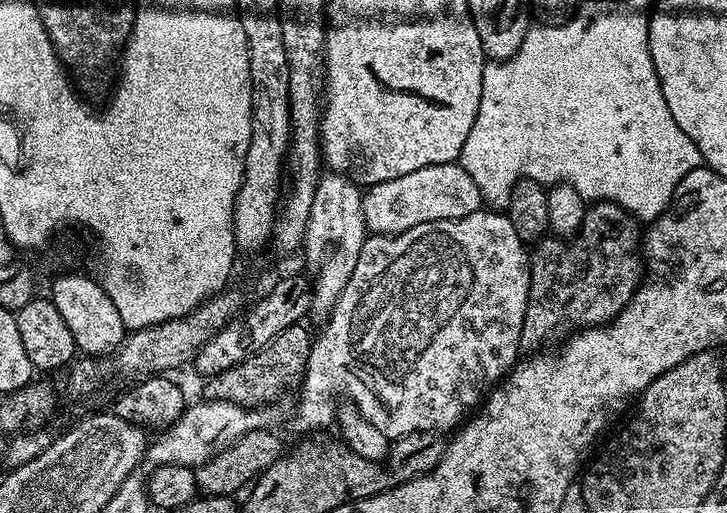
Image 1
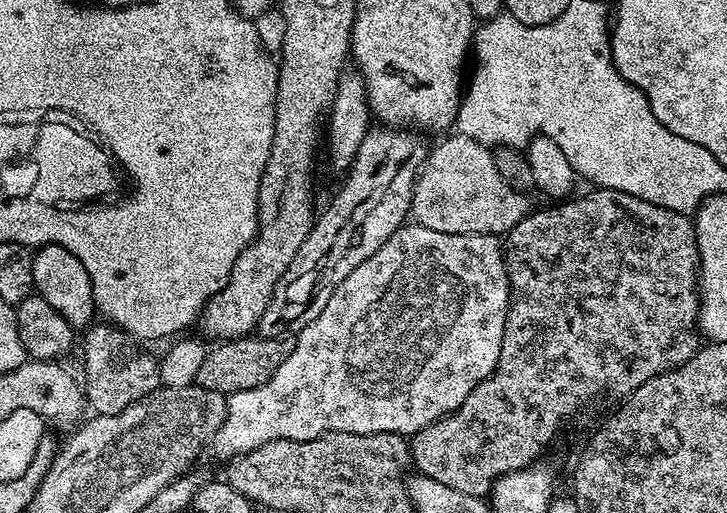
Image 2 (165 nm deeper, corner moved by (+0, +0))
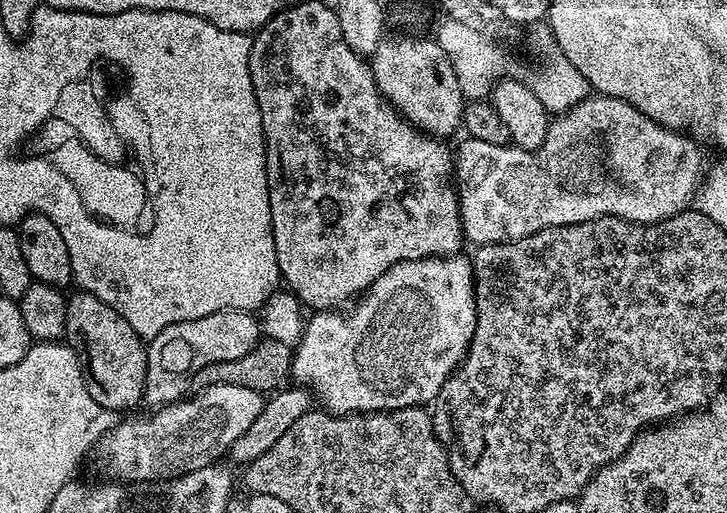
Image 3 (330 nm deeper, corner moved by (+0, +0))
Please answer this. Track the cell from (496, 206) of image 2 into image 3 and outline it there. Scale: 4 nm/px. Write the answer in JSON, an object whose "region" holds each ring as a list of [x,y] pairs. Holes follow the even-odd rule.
{"region":[[[589,94],[586,99],[578,102],[567,112],[559,113],[549,123],[548,133],[542,146],[532,152],[525,148],[515,147],[511,143],[490,146],[490,142],[478,142],[471,138],[464,138],[464,141],[458,146],[455,145],[454,148],[454,183],[456,196],[460,199],[460,221],[464,227],[464,239],[469,245],[472,243],[472,246],[504,244],[508,240],[517,240],[518,238],[526,238],[530,234],[538,234],[538,230],[577,224],[578,222],[590,222],[599,216],[617,216],[635,224],[657,224],[685,211],[693,203],[696,189],[699,188],[700,181],[703,180],[706,171],[703,150],[705,151],[693,137],[681,134],[671,128],[663,128],[658,122],[646,118],[646,114],[642,114],[642,110],[630,106],[630,102],[599,94]]]}

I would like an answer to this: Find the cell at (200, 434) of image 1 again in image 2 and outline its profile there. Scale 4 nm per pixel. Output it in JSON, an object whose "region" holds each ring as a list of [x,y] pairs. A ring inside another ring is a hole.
{"region":[[[412,222],[399,228],[394,235],[386,238],[362,266],[358,266],[330,294],[330,302],[314,322],[310,322],[304,329],[294,336],[294,347],[290,358],[274,370],[272,377],[262,386],[254,386],[254,390],[233,392],[228,396],[228,416],[222,426],[214,434],[210,442],[210,452],[213,452],[221,462],[227,462],[237,456],[244,456],[250,450],[258,450],[266,442],[275,440],[313,440],[324,436],[328,432],[349,432],[350,434],[378,434],[379,432],[393,432],[405,438],[411,438],[418,430],[430,426],[446,414],[458,410],[462,402],[498,366],[498,358],[502,354],[502,334],[506,330],[508,317],[508,299],[510,286],[508,285],[508,271],[504,265],[504,250],[501,241],[495,235],[485,234],[442,234],[438,230],[423,228],[421,224]]]}

